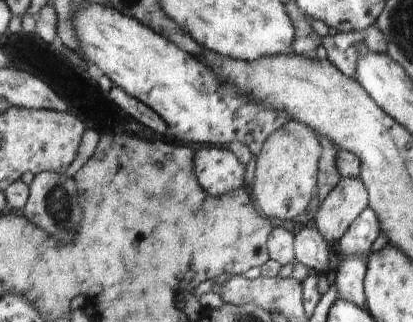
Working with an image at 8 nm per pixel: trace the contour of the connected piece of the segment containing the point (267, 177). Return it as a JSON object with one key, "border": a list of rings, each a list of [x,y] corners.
{"border":[[[288,120],[271,133],[258,152],[255,174],[250,184],[254,201],[264,216],[276,219],[294,219],[310,203],[312,194],[318,191],[317,173],[321,145],[317,133],[299,122]]]}

